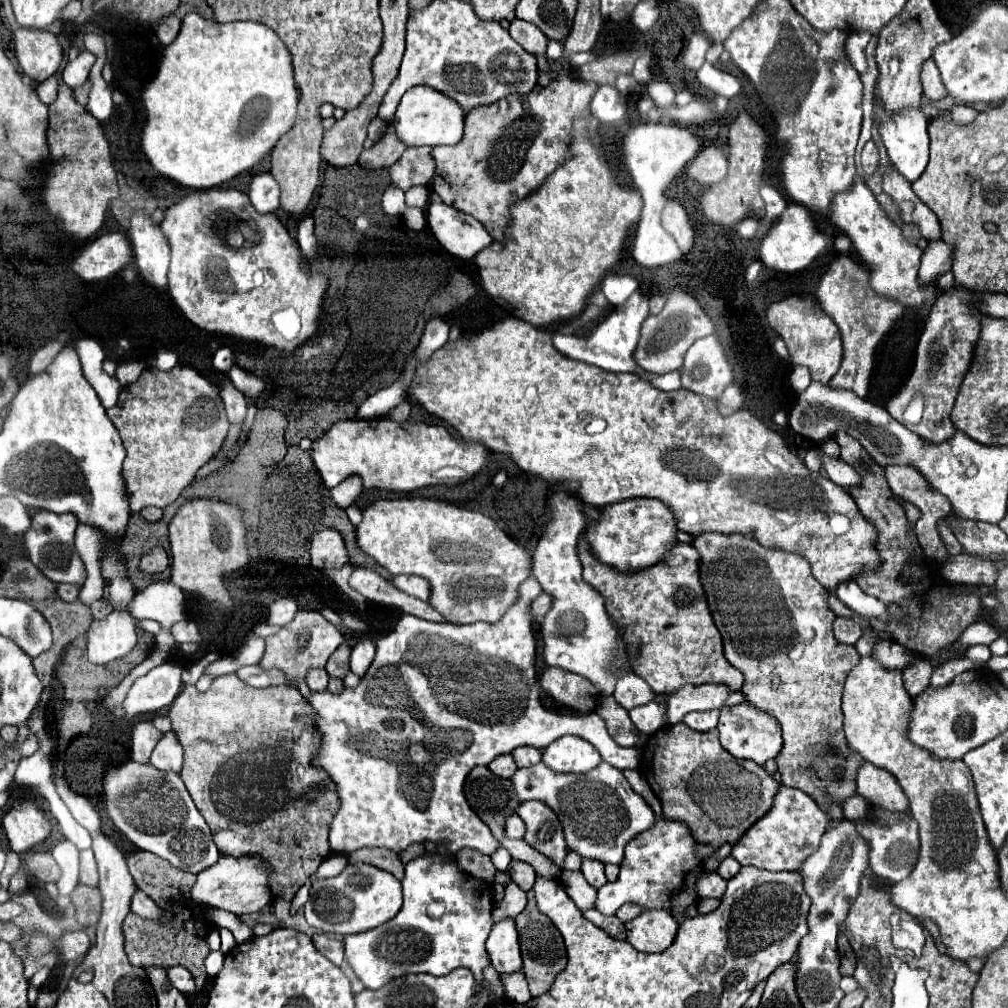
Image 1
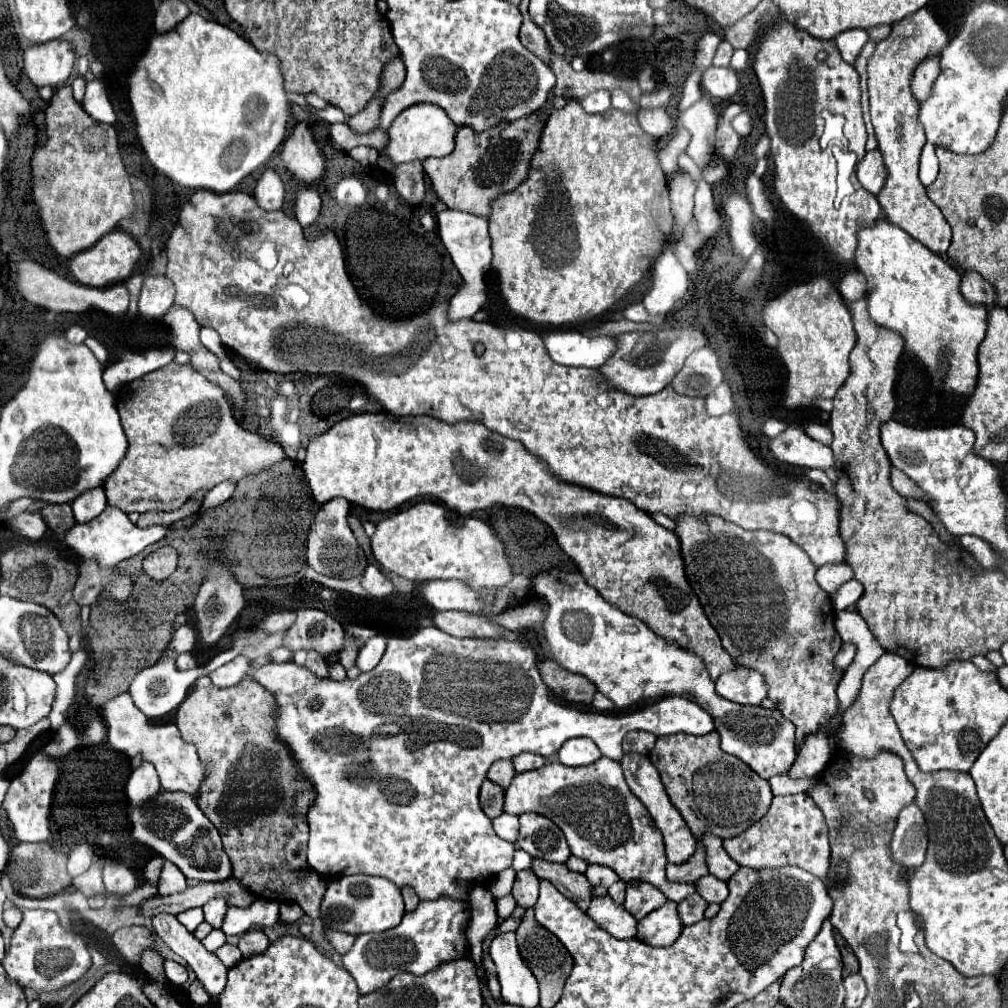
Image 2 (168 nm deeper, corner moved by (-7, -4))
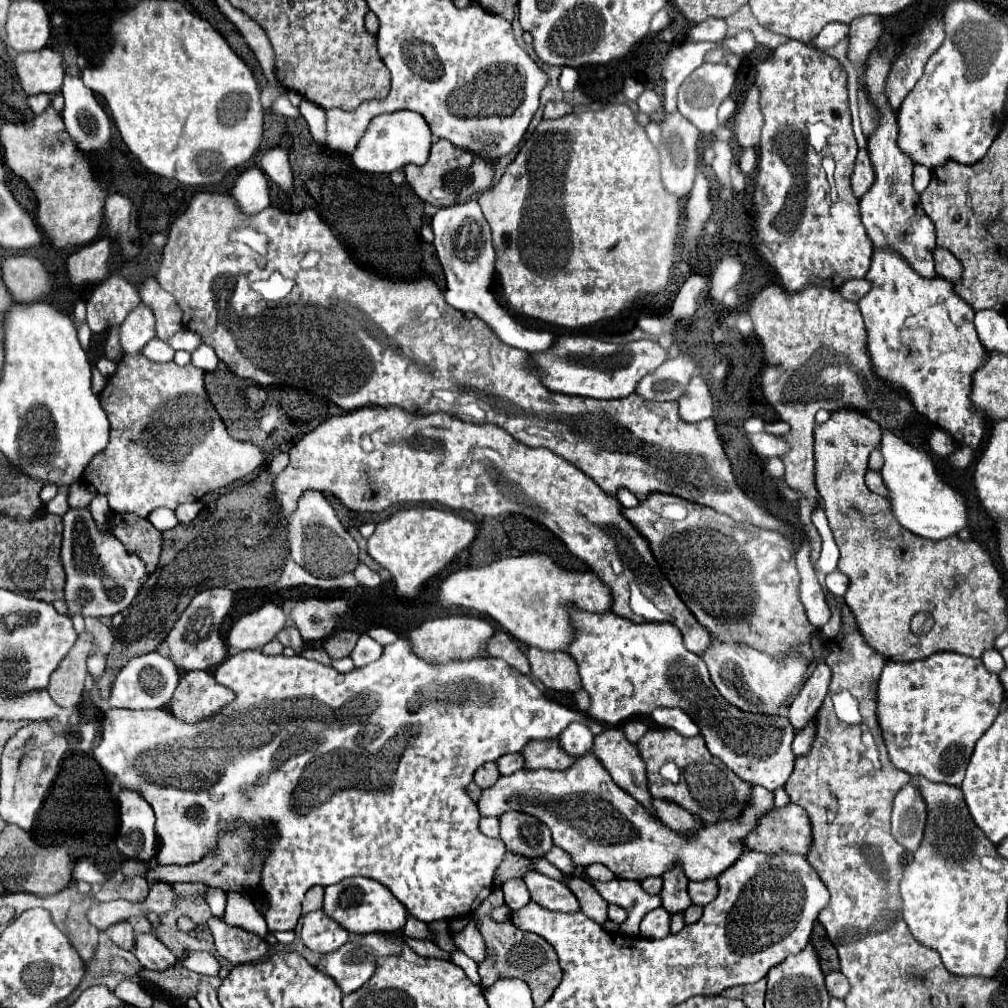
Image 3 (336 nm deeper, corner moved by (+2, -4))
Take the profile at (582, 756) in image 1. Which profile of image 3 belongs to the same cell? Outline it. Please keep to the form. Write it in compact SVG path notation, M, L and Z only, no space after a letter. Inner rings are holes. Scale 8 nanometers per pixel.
M573 722L567 726L567 730L561 732L559 742L563 750L569 752L571 756L583 756L593 746L593 732L589 730L589 726L581 726L579 722Z

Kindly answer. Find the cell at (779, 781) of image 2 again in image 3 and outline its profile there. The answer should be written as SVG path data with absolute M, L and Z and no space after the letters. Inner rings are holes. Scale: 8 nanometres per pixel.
M589 752L565 772L519 770L511 776L501 776L491 788L481 792L477 808L481 816L501 816L509 810L521 810L539 818L549 826L553 842L563 848L577 866L599 862L617 878L637 882L649 876L663 876L675 866L683 866L681 870L689 880L703 882L717 878L745 852L743 840L767 814L767 802L773 802L773 792L753 786L749 806L741 818L719 824L703 824L697 832L681 836L675 830L669 830L631 794L619 788L607 770L599 766L599 760Z

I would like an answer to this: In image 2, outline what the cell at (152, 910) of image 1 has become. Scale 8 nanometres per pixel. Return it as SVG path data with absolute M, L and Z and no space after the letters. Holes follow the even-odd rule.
M156 914L152 918L154 932L162 942L176 952L194 970L196 978L204 984L210 996L218 996L226 984L226 966L214 952L208 952L200 940L196 940L172 914Z

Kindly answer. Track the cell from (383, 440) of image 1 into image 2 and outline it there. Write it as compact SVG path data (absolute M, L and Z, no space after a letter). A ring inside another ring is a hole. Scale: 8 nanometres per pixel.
M380 412L354 414L338 422L326 434L314 438L306 452L302 464L304 476L312 488L314 500L320 504L340 496L368 510L392 510L416 496L434 496L462 516L470 515L472 510L495 506L518 507L532 512L552 528L560 548L576 562L586 582L596 588L606 602L614 604L628 616L642 620L662 640L678 644L702 658L712 680L718 680L726 670L734 670L736 664L722 648L718 632L710 626L696 594L686 582L678 536L658 526L646 512L634 508L634 504L624 498L612 498L556 480L538 458L524 450L520 442L504 438L488 430L484 424L446 424L430 416L394 416L390 412Z

